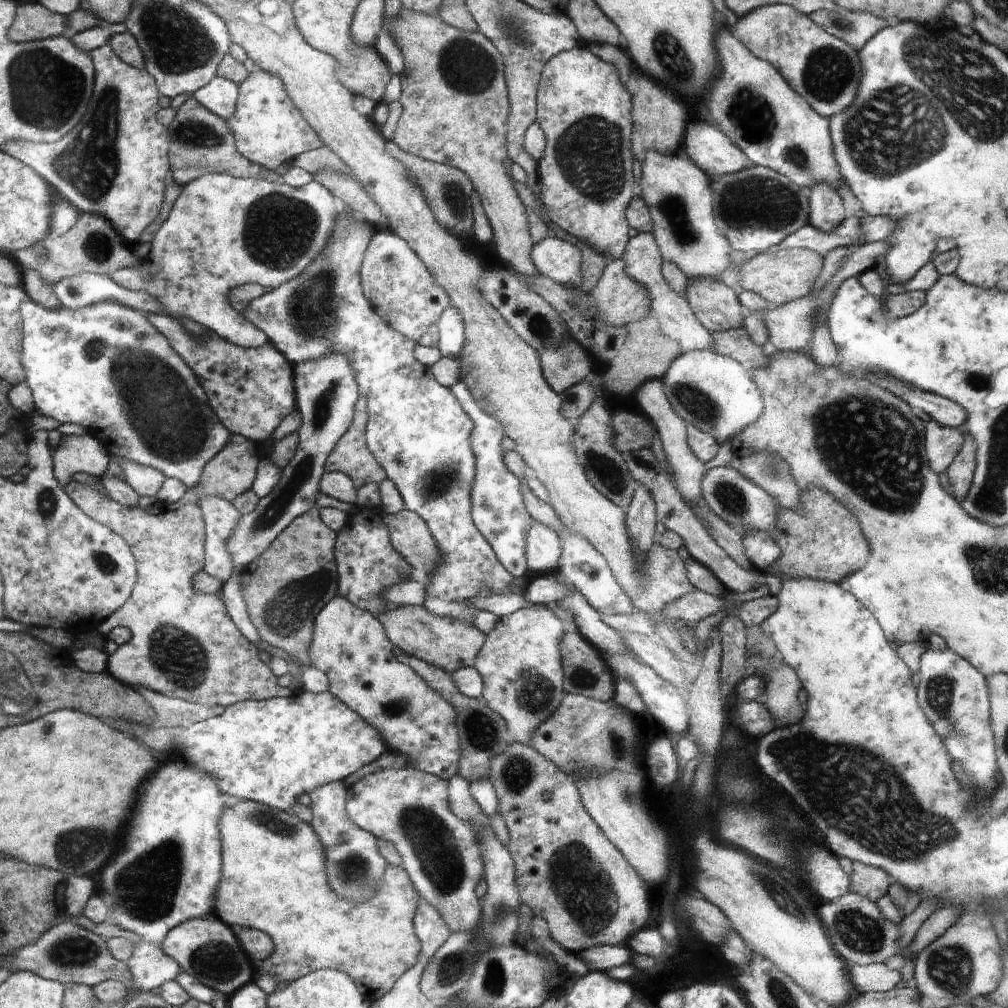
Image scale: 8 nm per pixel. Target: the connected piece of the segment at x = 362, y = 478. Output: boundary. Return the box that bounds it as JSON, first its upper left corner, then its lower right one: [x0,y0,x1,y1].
[325,395,387,489]

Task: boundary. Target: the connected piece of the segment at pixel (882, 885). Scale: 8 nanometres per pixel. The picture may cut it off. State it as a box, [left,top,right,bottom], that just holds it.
[849,861,892,903]

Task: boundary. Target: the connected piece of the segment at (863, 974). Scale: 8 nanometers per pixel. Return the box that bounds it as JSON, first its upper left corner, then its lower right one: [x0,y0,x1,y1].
[849,963,901,994]

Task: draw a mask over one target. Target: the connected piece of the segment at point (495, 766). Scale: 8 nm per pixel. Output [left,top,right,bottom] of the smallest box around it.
[489,741,648,952]

